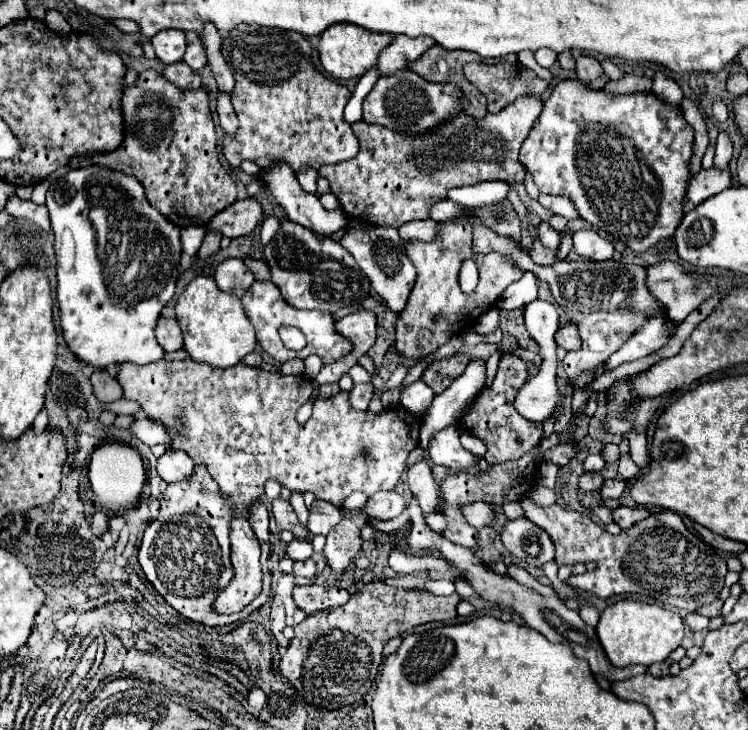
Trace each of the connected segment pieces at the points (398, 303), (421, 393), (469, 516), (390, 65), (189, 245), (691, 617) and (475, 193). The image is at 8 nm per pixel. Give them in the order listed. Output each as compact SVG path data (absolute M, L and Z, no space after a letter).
M351 227L345 231L345 235L341 237L339 243L355 257L361 271L369 277L373 289L385 299L385 303L395 313L399 313L405 307L407 297L413 289L415 267L411 265L407 253L405 253L405 245L397 233L397 229L393 229L393 227L355 227L353 229Z
M415 381L401 391L399 405L405 407L413 415L425 415L427 409L431 407L433 397L435 397L435 393L429 385L425 385L423 381Z
M471 503L471 505L465 505L463 509L463 517L475 527L475 529L481 529L483 525L491 525L491 507L487 503Z
M395 35L393 43L381 53L381 59L377 63L379 75L393 75L395 71L405 69L409 61L419 59L431 45L435 45L435 39L409 39L407 35Z
M191 225L181 229L181 239L183 239L183 253L195 255L201 247L201 241L205 237L205 227L203 225Z
M689 613L685 617L685 623L691 627L691 631L703 631L703 629L707 629L709 619L703 617L703 615L699 615L699 613Z
M489 181L469 187L457 187L449 191L449 199L461 203L467 209L479 209L485 205L501 205L507 199L507 193L509 193L509 183Z

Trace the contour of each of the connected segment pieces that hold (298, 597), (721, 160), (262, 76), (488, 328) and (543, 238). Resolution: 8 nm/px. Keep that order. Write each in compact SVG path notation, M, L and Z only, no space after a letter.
M297 585L293 589L293 599L297 603L299 609L303 609L305 613L315 613L315 611L323 611L329 607L337 607L337 605L345 605L349 601L349 591L337 585Z
M719 133L717 137L717 145L715 145L715 159L713 159L713 167L715 169L727 169L731 161L731 141L725 133Z
M241 25L223 41L221 53L237 81L231 101L239 117L239 131L233 139L227 135L223 139L223 155L231 167L253 161L267 169L273 161L285 159L293 171L303 165L319 169L357 155L359 141L343 119L351 91L315 69L311 43L303 35Z
M491 307L489 311L481 313L475 331L481 333L481 335L487 335L487 333L495 331L497 327L499 327L499 307Z
M539 223L537 237L547 251L557 251L561 245L561 233L557 233L549 223Z

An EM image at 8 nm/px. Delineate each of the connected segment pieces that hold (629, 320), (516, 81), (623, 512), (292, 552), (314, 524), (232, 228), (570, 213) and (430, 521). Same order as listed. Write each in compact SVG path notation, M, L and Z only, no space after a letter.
M615 259L557 261L551 267L535 265L533 273L549 283L557 305L579 329L579 337L583 341L581 351L567 353L561 361L571 385L575 385L577 377L583 373L597 375L605 359L609 359L609 355L613 355L637 329L641 329L643 323L665 311L665 305L647 287L647 271L643 265L621 263Z
M467 63L463 71L467 81L487 97L489 113L501 111L523 95L543 97L543 93L549 89L547 81L537 77L535 71L523 67L521 63Z
M621 505L621 507L613 509L611 515L613 515L613 521L615 521L615 523L619 523L623 529L627 529L627 527L631 527L633 523L649 517L651 511L645 509L645 507L635 507L635 509L631 509L631 507L623 507L623 505Z
M293 539L289 545L287 545L287 557L295 559L295 561L301 561L301 559L309 559L313 553L313 545L311 545L311 539Z
M315 501L309 507L309 521L305 527L309 535L327 535L339 521L341 521L341 511L337 507L333 507L331 503Z
M247 197L243 201L235 201L233 205L219 211L209 223L207 229L219 231L225 237L241 237L249 235L259 221L263 221L263 205L255 197Z
M540 194L537 199L545 209L551 209L553 213L557 215L563 215L565 219L575 219L577 213L575 213L575 207L569 199L565 197L553 197L553 195Z
M435 509L431 515L427 515L427 525L435 531L435 533L443 533L445 529L447 529L447 523L445 523L445 513L443 511L439 511L439 509Z

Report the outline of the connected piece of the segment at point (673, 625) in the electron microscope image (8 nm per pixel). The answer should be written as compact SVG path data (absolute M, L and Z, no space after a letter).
M621 599L609 605L597 623L597 637L615 667L625 667L629 663L651 665L657 661L665 661L671 651L681 645L683 639L683 619L679 613L669 611L661 605L651 605L633 599Z

